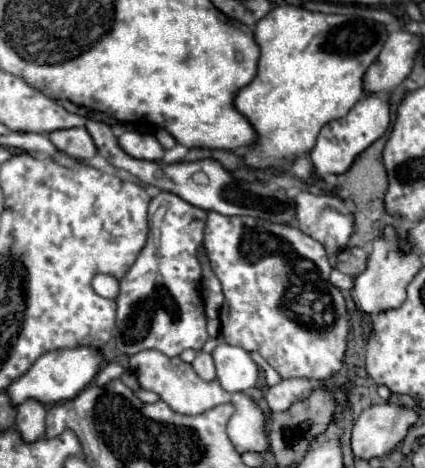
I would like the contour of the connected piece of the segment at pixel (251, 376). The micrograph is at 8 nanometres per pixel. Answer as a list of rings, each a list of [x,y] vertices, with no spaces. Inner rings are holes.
[[[220,342],[214,348],[212,358],[216,364],[216,378],[226,392],[242,392],[256,384],[258,366],[244,348]]]

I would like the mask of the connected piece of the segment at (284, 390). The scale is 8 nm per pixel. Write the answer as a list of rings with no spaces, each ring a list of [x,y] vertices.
[[[286,378],[276,386],[268,386],[264,400],[270,410],[286,410],[294,400],[302,400],[312,390],[312,380],[306,378]]]

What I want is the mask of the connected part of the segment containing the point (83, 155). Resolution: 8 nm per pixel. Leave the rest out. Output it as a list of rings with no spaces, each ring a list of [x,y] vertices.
[[[68,128],[54,130],[48,134],[50,142],[64,154],[76,160],[90,160],[96,154],[96,146],[86,128]]]

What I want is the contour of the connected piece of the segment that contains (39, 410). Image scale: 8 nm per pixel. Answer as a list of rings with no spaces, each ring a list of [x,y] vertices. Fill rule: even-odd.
[[[26,400],[16,412],[16,430],[26,444],[32,444],[44,436],[46,408],[36,400]]]

